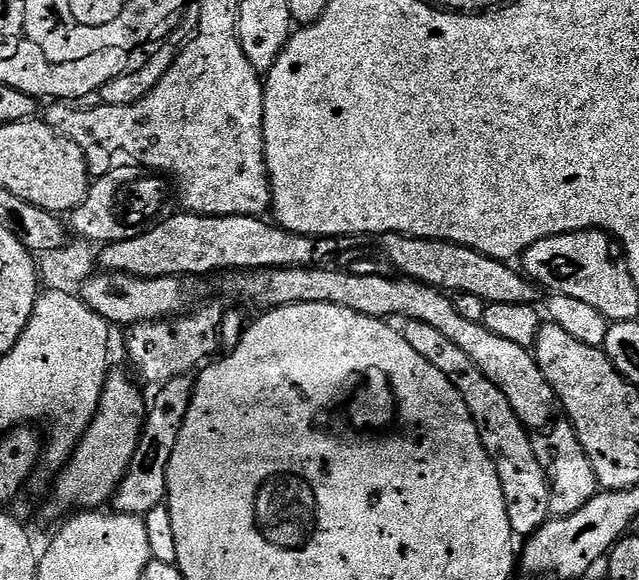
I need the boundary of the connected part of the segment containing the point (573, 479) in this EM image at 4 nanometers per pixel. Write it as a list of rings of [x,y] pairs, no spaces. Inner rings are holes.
[[[567,419],[557,420],[547,429],[535,434],[532,446],[534,455],[538,455],[538,463],[542,463],[542,471],[550,487],[551,516],[574,515],[578,507],[586,507],[586,503],[590,503],[590,499],[598,492],[598,482],[594,467],[590,467],[590,459],[574,431],[572,422]]]

